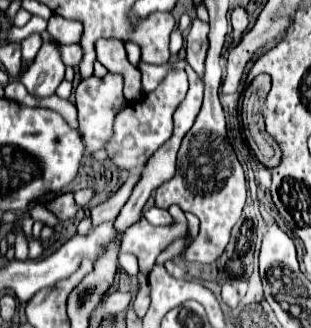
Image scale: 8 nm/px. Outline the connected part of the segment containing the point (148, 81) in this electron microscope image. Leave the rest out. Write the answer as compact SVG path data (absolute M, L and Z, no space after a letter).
M184 61L166 63L166 65L146 65L146 63L140 63L138 67L142 71L142 91L148 93L148 91L154 91L160 85L160 81L168 75L168 71L172 67L174 69L184 69Z

